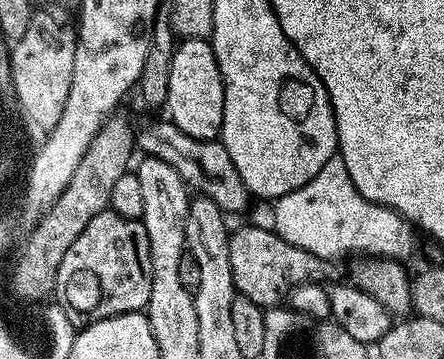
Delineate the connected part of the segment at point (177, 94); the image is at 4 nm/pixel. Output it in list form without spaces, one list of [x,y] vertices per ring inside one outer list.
[[[184,39],[173,53],[173,69],[169,69],[169,97],[166,114],[170,122],[194,139],[220,138],[223,129],[223,78],[210,42],[206,39]]]

